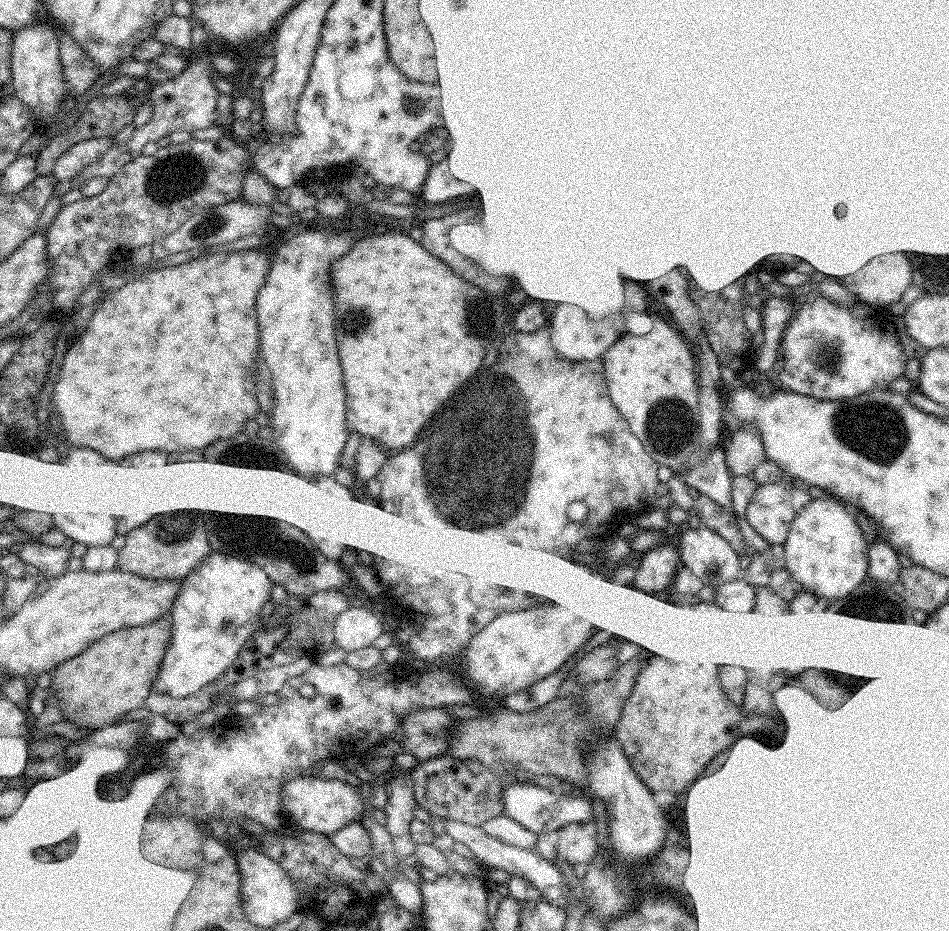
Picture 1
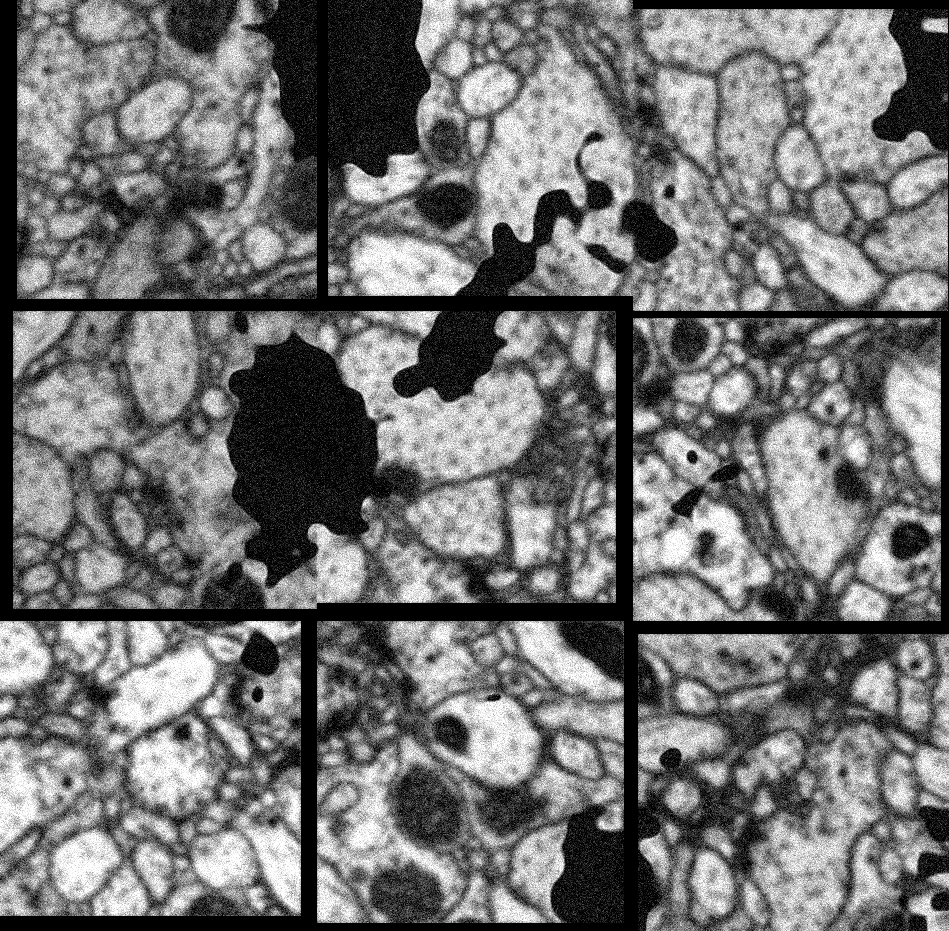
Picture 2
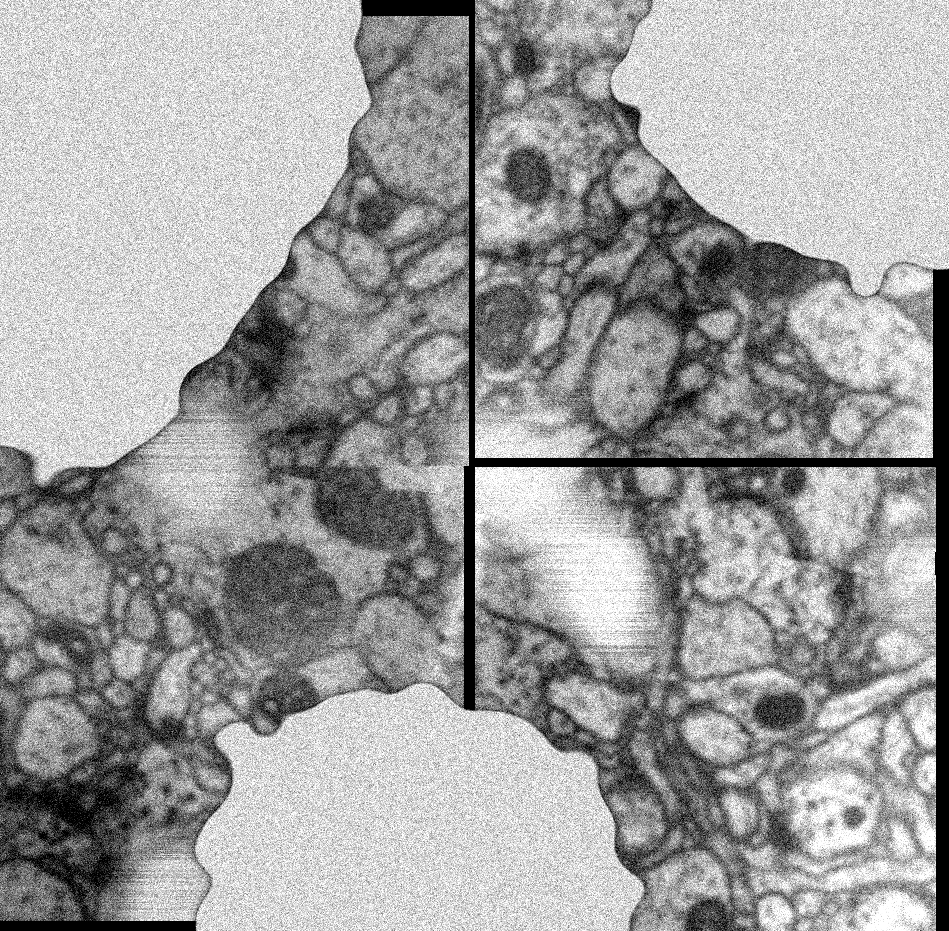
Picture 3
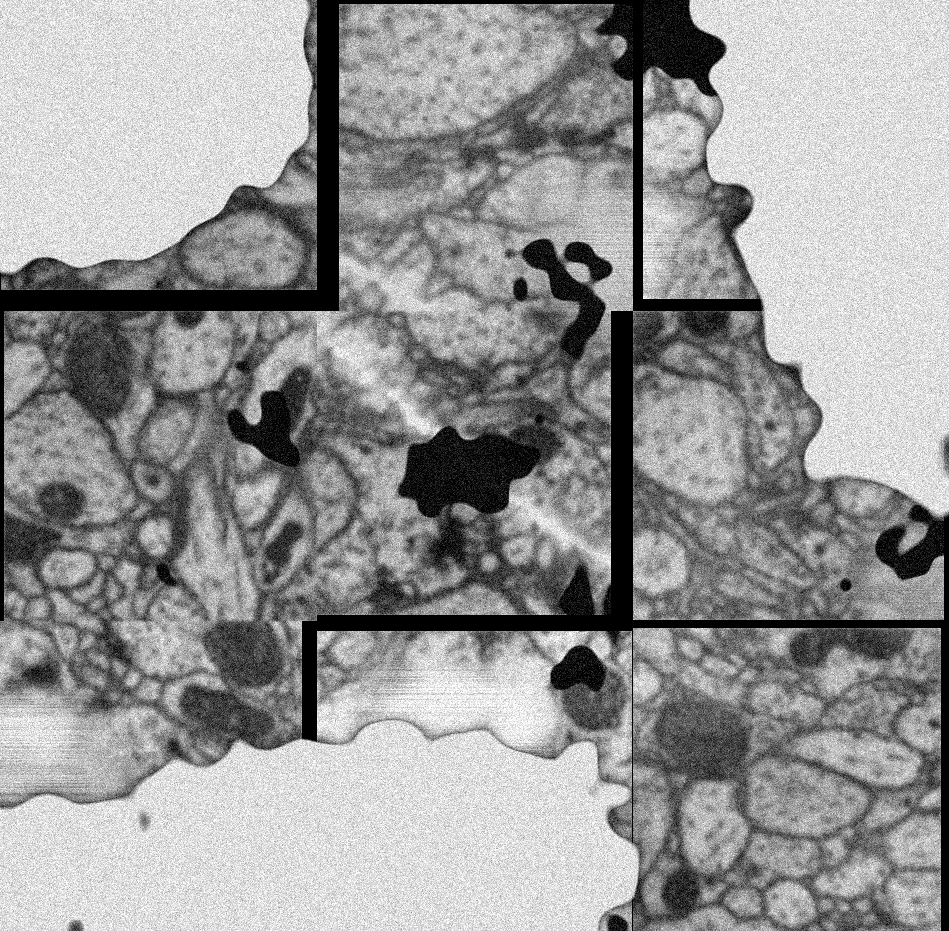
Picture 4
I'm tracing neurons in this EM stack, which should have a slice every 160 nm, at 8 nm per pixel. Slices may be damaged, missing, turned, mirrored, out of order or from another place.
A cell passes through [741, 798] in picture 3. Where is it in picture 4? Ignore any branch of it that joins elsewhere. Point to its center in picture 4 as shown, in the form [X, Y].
[156, 537]

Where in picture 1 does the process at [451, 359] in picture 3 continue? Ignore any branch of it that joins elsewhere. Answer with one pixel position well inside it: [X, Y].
[8, 2]

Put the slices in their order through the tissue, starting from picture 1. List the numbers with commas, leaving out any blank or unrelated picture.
1, 2, 4, 3

